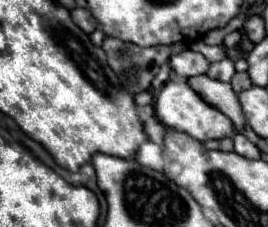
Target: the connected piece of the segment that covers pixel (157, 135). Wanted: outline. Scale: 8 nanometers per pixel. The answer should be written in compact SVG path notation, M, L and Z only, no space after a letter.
M151 116L149 120L145 120L145 130L147 130L147 136L149 136L149 140L151 140L151 142L161 144L165 128L163 128L163 124L161 124L155 116Z

